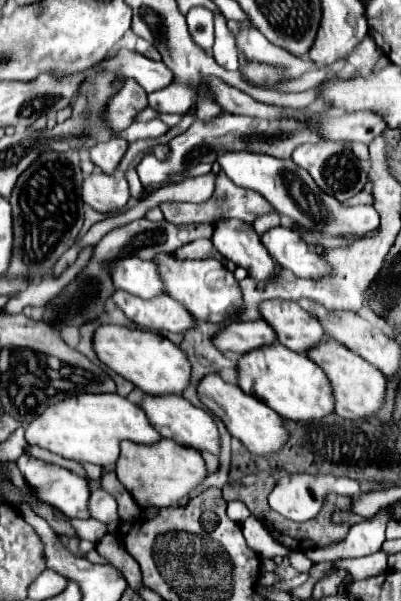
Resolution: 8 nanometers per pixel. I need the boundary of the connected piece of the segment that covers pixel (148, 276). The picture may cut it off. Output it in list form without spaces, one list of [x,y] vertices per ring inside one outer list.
[[[125,258],[113,268],[113,282],[117,288],[127,290],[139,298],[155,298],[165,294],[165,284],[159,278],[157,264],[139,258]]]

